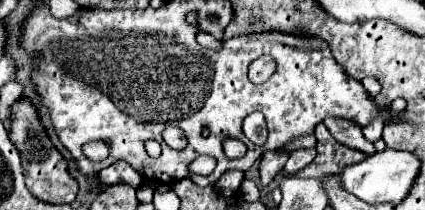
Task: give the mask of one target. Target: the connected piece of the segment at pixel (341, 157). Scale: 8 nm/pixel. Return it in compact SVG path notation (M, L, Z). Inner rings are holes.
M319 124L315 128L315 136L317 136L317 158L293 176L298 178L321 178L325 174L327 176L337 174L343 166L349 166L349 164L355 164L355 162L361 162L363 158L367 158L363 152L345 148L343 144L333 140L333 136L325 128L325 124Z

